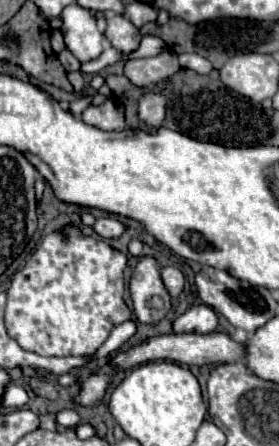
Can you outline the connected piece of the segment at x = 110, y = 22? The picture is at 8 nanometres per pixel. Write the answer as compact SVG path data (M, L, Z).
M112 16L106 20L106 38L110 44L120 52L132 52L140 44L140 32L138 28L126 18L126 16Z

